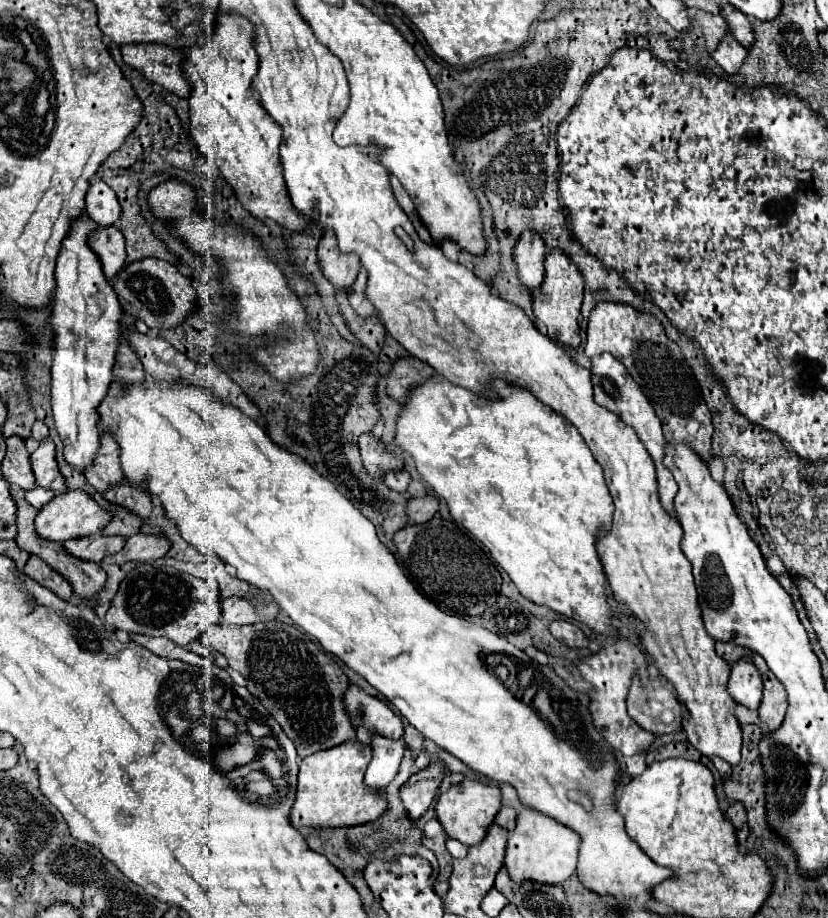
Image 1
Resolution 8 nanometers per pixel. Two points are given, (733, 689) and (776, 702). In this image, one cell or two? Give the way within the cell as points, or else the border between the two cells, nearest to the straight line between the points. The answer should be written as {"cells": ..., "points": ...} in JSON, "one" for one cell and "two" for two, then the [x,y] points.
{"cells":"two","points":[[748,658],[749,661],[752,661],[754,663],[754,666],[758,669],[758,672],[760,673],[760,676],[763,680],[763,696],[758,711]]}

